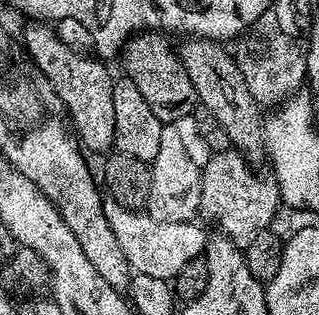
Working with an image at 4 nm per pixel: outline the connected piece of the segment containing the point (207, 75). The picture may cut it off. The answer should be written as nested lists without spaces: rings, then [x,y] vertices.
[[[189,37],[179,45],[178,53],[182,65],[196,86],[198,103],[203,108],[212,110],[212,115],[218,119],[220,126],[228,133],[231,145],[237,148],[247,160],[257,162],[264,156],[264,141],[266,129],[264,127],[263,109],[252,98],[248,90],[248,82],[240,73],[234,57],[219,41]]]

